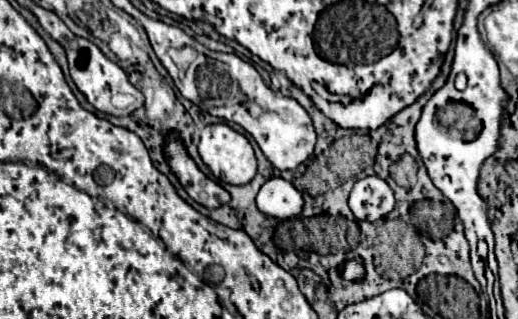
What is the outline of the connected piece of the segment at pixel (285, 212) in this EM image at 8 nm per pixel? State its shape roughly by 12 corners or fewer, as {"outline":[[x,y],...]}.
{"outline":[[269,179],[259,195],[261,213],[289,219],[303,197],[285,179]]}

